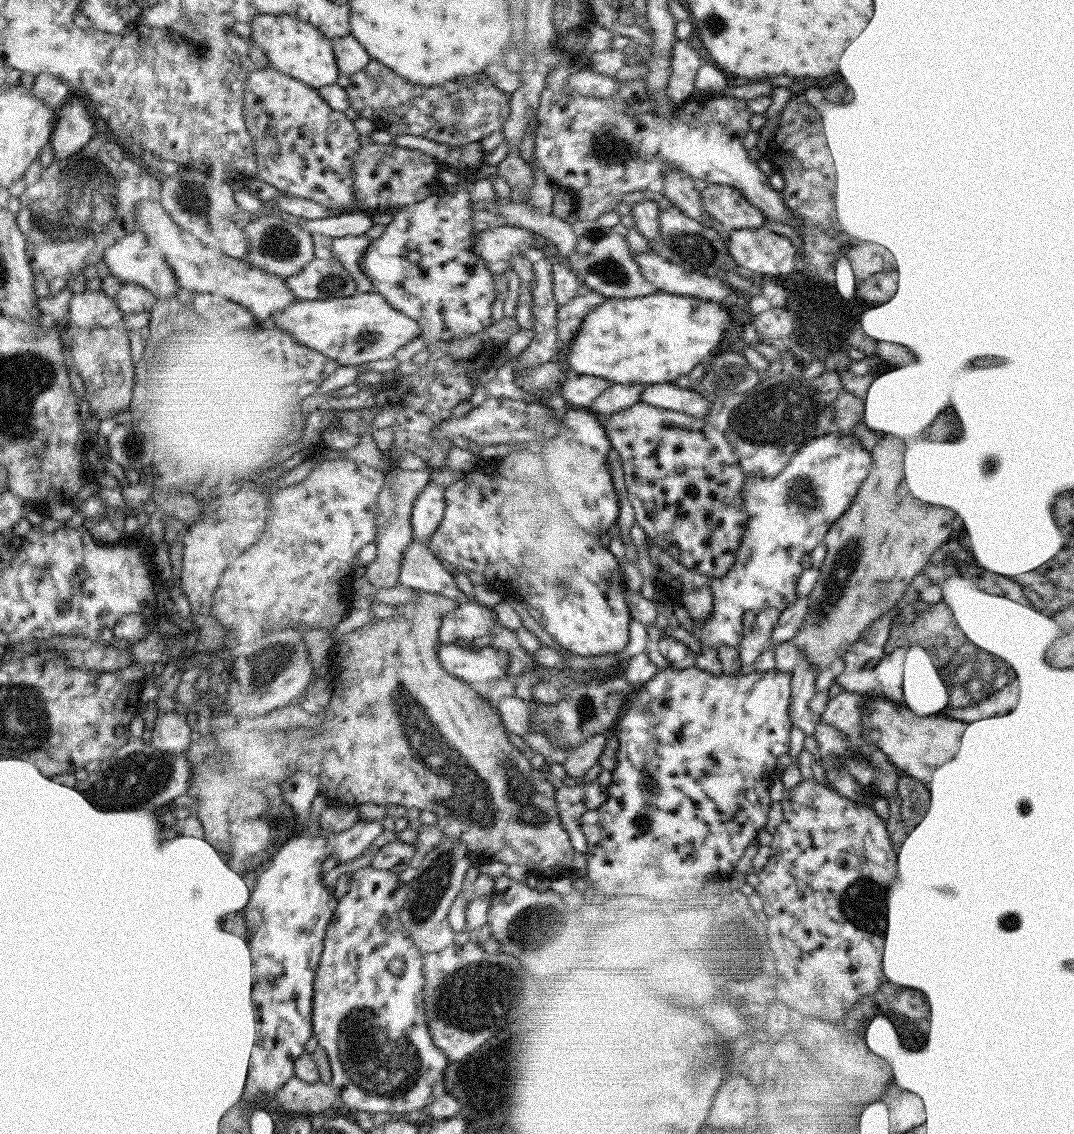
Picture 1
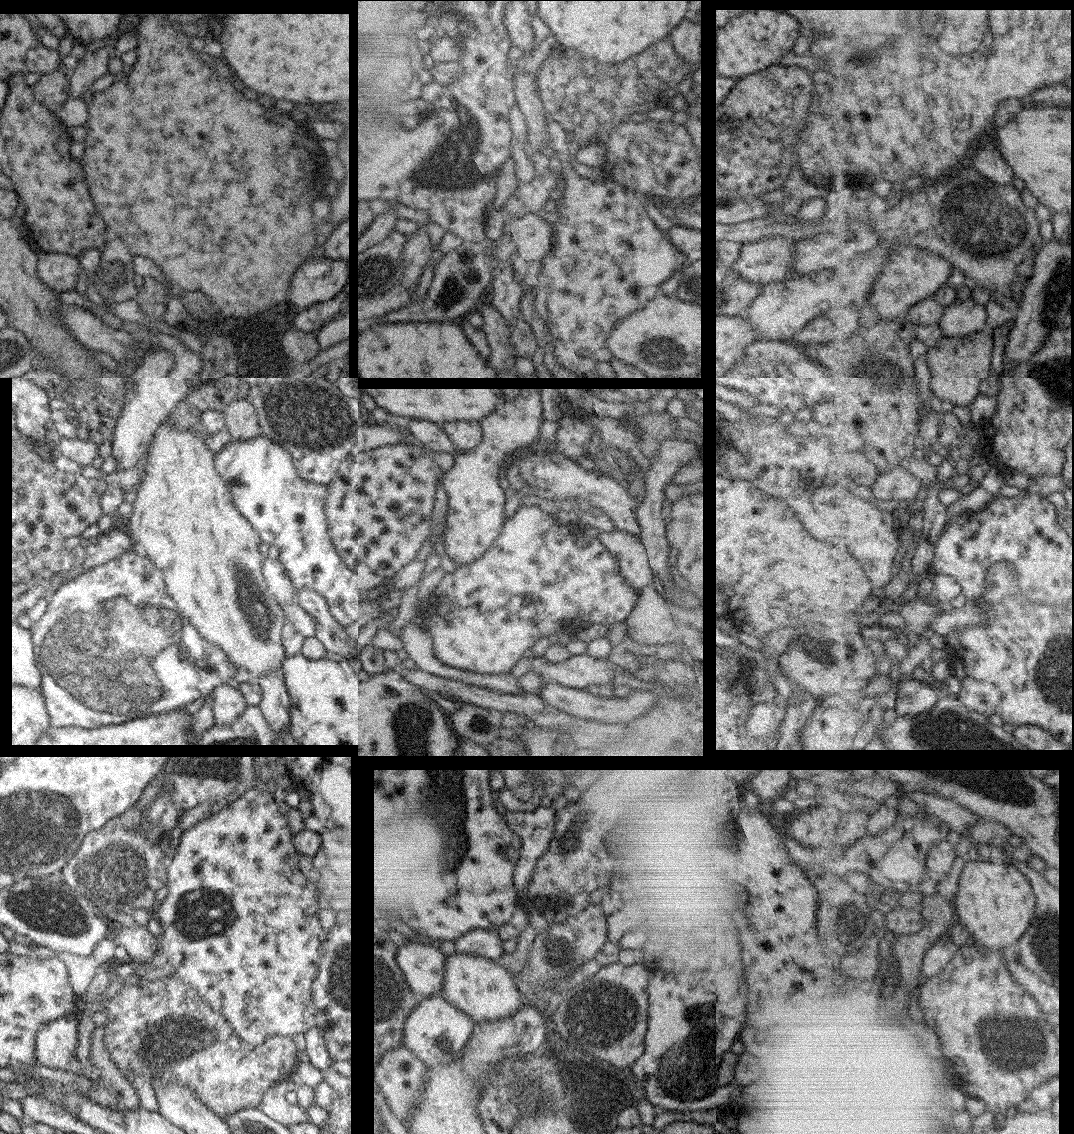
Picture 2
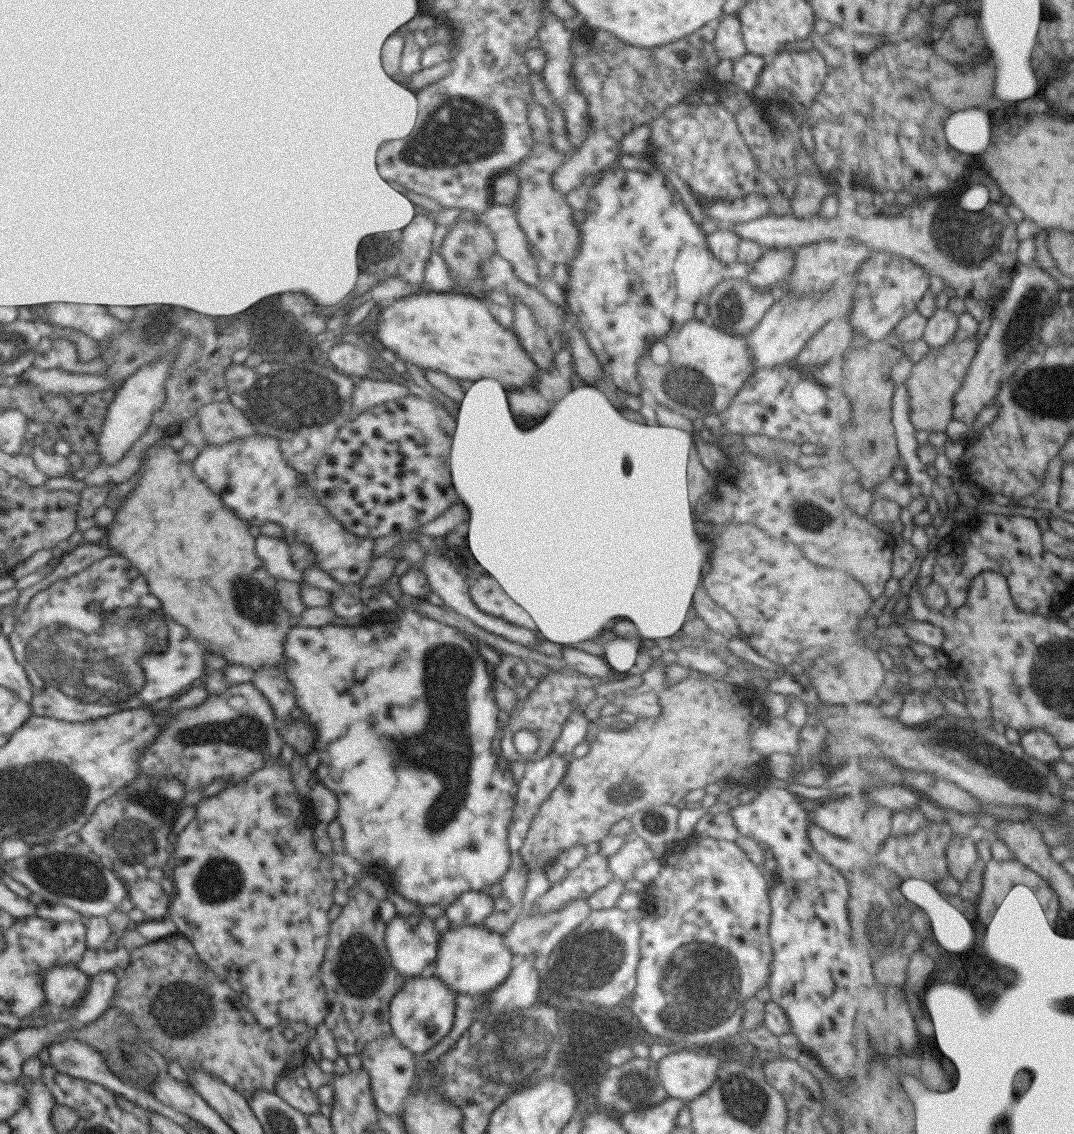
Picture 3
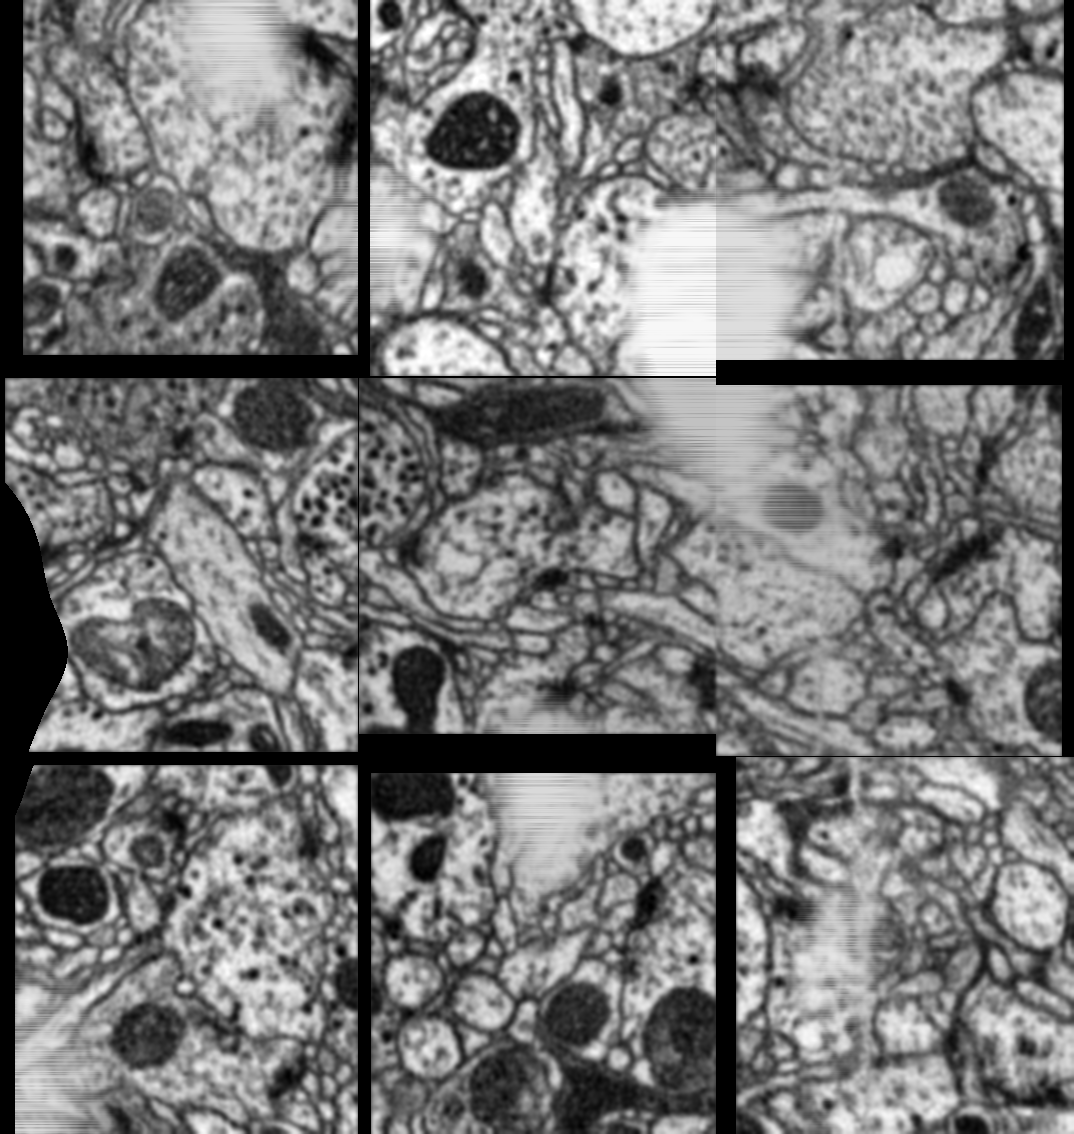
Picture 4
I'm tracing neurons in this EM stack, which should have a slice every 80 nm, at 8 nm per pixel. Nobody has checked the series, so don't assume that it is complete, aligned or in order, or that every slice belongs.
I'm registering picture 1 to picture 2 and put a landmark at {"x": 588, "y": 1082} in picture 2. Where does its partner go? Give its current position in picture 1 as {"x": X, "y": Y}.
{"x": 496, "y": 1062}

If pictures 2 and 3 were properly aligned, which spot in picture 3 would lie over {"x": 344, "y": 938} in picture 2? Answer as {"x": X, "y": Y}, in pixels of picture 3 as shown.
{"x": 354, "y": 918}

